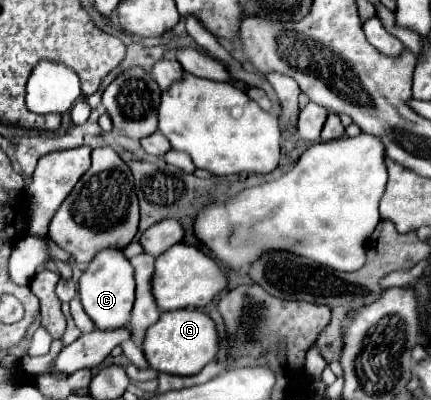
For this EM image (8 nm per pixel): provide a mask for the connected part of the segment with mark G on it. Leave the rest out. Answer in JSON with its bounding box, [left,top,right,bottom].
[143,310,217,376]

